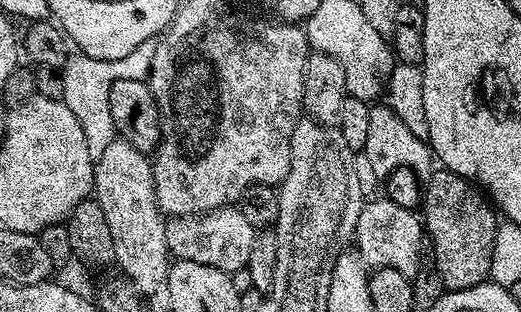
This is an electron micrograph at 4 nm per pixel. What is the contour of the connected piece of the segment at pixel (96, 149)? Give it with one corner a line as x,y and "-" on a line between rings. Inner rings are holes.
152,38
144,41
144,45
136,45
128,57
120,57
116,61
100,61
81,53
74,53
66,60
65,67
61,68
60,74
64,93
62,102
66,103
80,123
81,132
84,133
85,144
88,145
88,153
94,161
112,145
116,137
116,130
112,119
112,110
109,109
109,89
114,81
125,79
145,80
152,69
152,57
156,57
158,39

